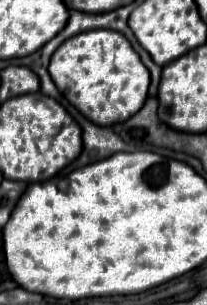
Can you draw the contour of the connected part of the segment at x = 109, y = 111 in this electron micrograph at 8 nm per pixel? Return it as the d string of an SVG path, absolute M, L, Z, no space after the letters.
M93 29L67 39L53 53L49 73L65 99L91 119L91 123L99 123L99 127L127 121L147 99L149 71L131 43L117 31Z

